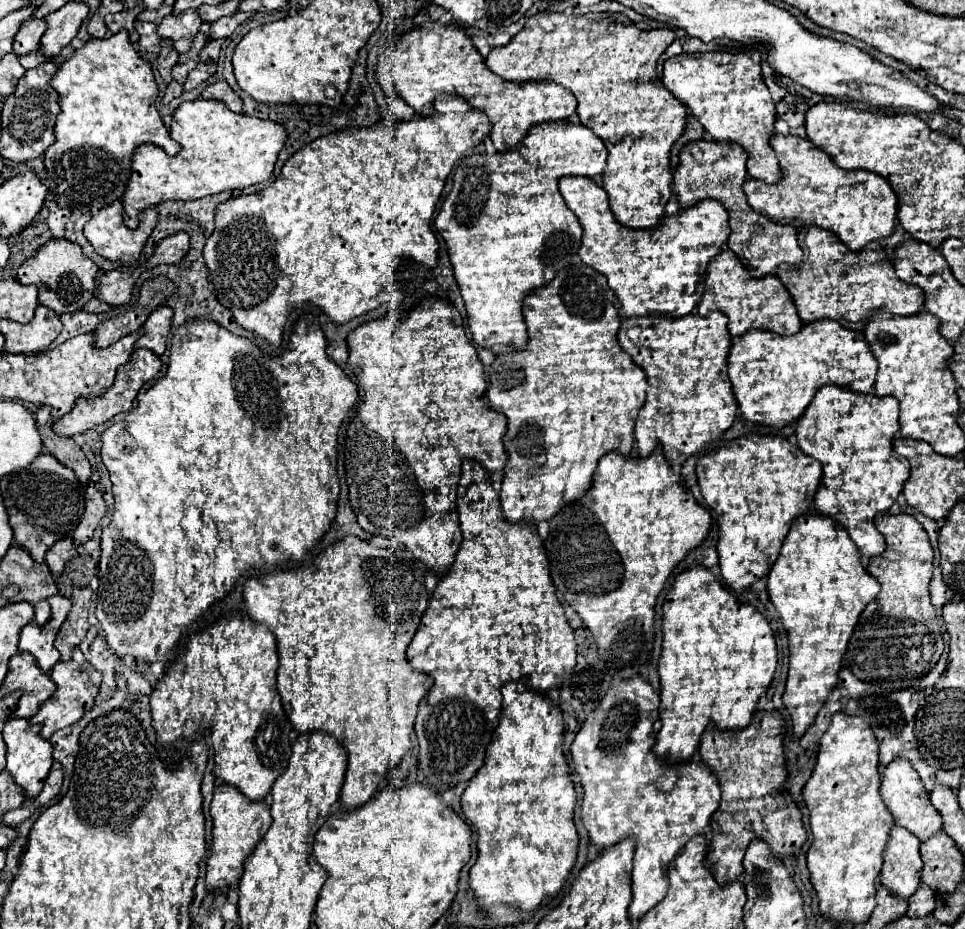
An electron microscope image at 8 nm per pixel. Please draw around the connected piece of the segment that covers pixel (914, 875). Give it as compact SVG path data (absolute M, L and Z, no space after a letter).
M894 826L884 850L884 866L880 882L896 896L910 898L920 886L922 860L918 852L918 838L908 830Z

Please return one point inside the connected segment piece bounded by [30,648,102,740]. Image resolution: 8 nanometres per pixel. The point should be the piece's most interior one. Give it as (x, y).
(78, 683)

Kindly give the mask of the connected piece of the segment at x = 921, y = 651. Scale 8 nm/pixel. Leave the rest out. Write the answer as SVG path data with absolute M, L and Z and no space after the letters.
M878 514L874 524L886 538L886 550L882 556L868 560L866 570L880 582L882 590L860 614L856 630L848 642L844 666L868 684L884 690L904 690L918 684L920 678L936 666L944 650L942 624L936 620L936 610L930 604L928 594L934 552L926 530L908 514Z

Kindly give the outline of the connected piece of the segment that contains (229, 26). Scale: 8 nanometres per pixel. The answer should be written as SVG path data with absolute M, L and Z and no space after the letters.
M238 12L234 16L224 16L216 22L212 22L212 38L226 38L230 36L244 20L248 20L254 12Z

